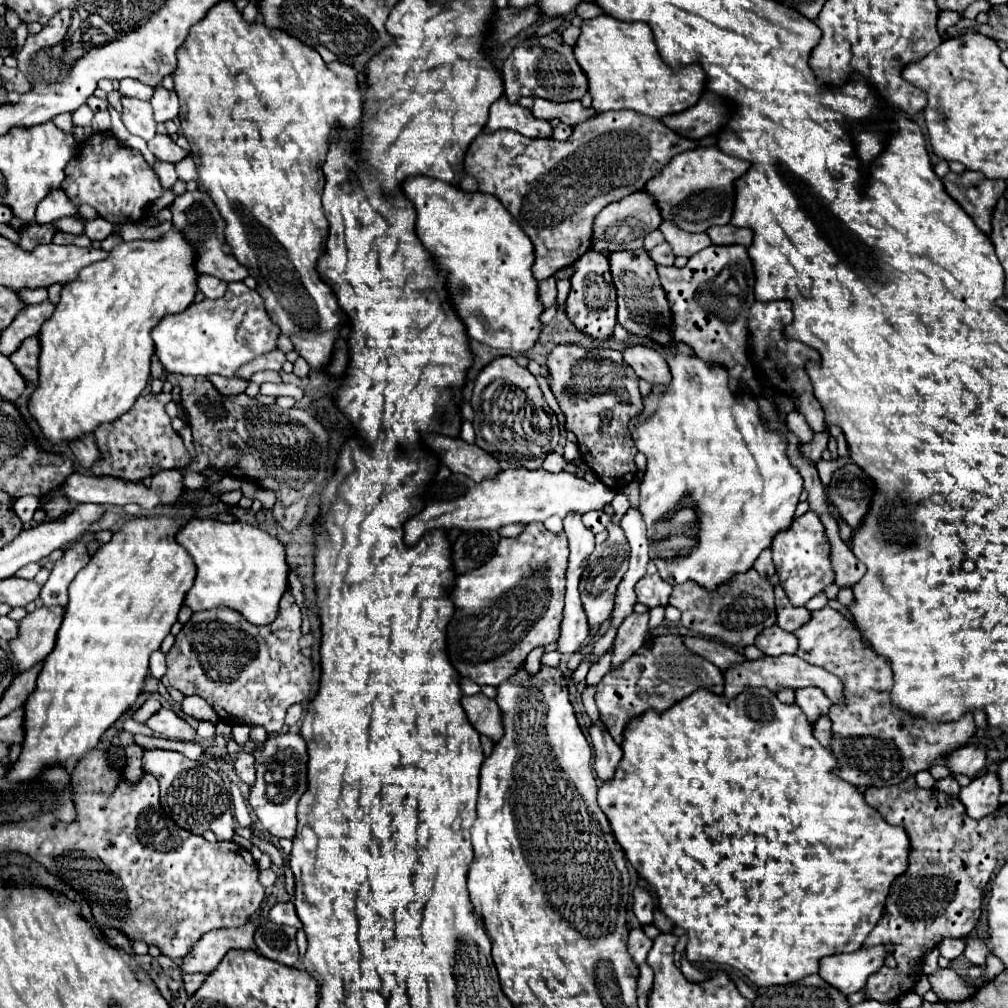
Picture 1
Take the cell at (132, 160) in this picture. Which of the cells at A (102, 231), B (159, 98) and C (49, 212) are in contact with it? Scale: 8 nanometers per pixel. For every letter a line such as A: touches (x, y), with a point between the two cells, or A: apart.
A: touches (108, 221)
B: apart
C: touches (67, 198)

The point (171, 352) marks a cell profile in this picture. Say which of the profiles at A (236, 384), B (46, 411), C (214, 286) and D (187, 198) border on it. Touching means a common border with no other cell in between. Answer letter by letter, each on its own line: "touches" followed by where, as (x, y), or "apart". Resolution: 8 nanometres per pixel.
A: touches (221, 376)
B: touches (162, 319)
C: touches (221, 296)
D: touches (234, 281)

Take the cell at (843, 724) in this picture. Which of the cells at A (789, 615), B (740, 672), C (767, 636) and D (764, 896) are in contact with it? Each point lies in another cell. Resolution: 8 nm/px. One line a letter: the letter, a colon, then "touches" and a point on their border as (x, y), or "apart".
A: touches (805, 624)
B: touches (827, 671)
C: touches (797, 641)
D: touches (839, 775)

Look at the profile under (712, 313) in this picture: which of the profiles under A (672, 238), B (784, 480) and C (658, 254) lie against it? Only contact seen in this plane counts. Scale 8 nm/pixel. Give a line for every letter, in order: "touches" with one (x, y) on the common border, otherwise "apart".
A: touches (700, 251)
B: touches (727, 375)
C: touches (665, 265)

